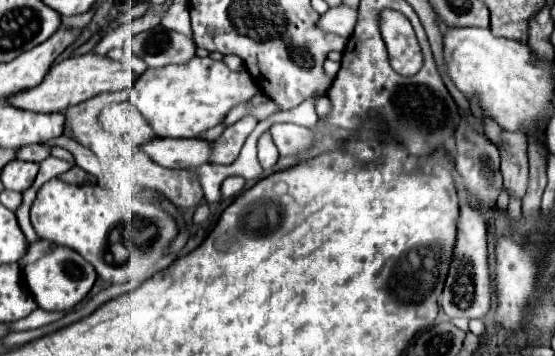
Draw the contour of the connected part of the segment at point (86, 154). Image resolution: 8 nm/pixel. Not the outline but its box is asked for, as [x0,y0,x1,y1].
[43,135,99,177]

